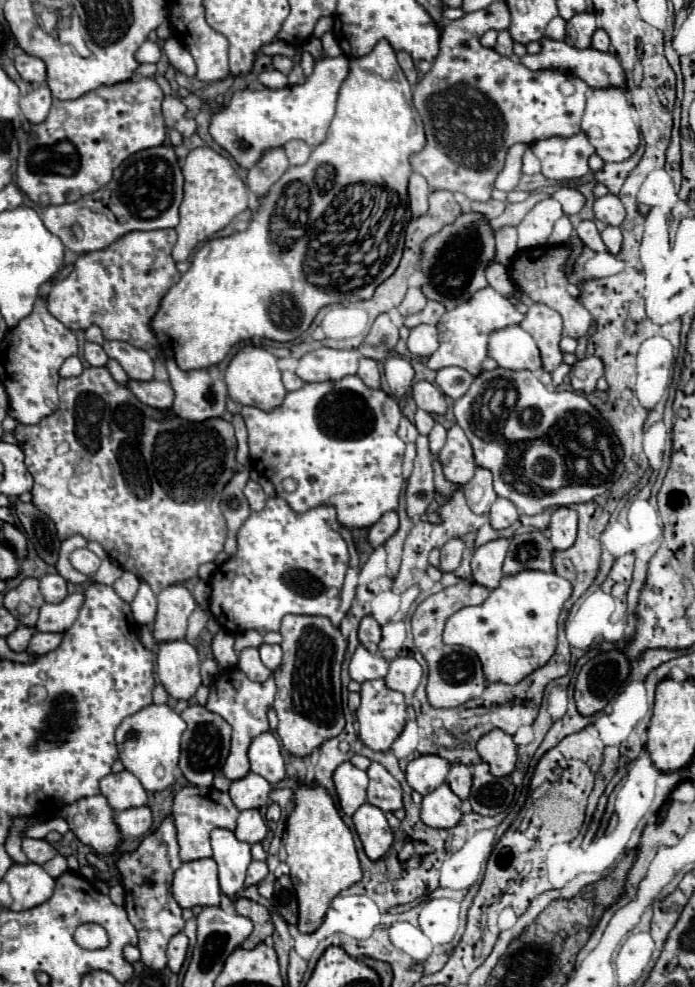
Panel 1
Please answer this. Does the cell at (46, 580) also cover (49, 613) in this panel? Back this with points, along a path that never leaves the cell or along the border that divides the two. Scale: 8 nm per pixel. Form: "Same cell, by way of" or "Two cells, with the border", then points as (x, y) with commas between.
Two cells, with the border (46, 602), (52, 604), (61, 603), (61, 601), (65, 600), (65, 597), (67, 597), (70, 591)

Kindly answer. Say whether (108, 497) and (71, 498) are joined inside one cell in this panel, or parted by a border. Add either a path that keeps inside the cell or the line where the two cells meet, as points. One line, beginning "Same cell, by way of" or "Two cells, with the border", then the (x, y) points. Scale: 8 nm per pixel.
Same cell, by way of (72, 500)

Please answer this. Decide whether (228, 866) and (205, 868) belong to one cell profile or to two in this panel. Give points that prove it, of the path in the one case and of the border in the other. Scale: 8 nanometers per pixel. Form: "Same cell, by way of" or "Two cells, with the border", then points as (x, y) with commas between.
Two cells, with the border (212, 858), (218, 865), (218, 880), (220, 890), (222, 892)

